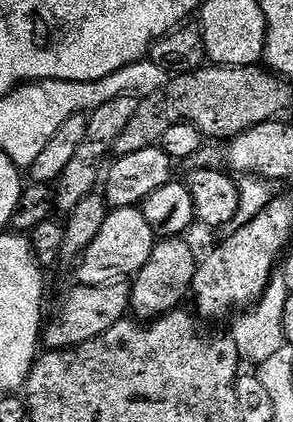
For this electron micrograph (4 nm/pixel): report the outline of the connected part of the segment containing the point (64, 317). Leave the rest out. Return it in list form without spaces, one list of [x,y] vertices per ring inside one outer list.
[[[128,281],[109,282],[105,286],[74,285],[74,290],[61,302],[57,315],[46,321],[43,326],[43,346],[46,351],[67,350],[87,344],[87,340],[95,340],[95,336],[103,336],[107,328],[115,328],[130,313]]]

